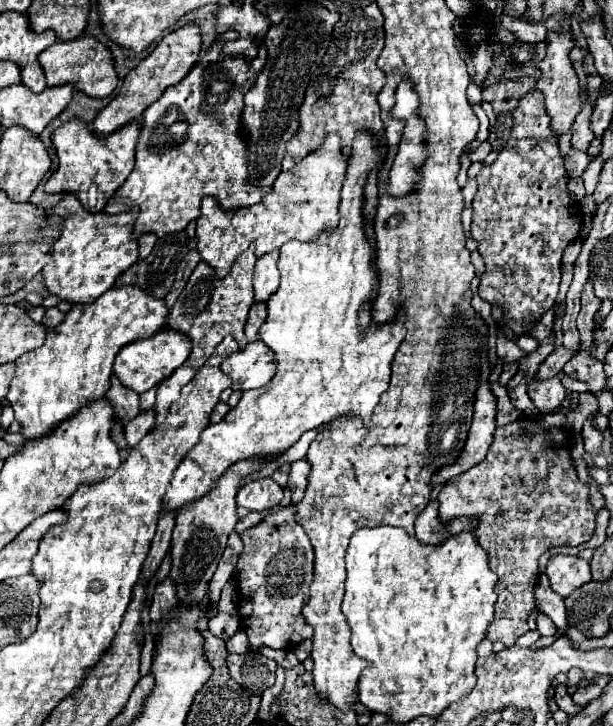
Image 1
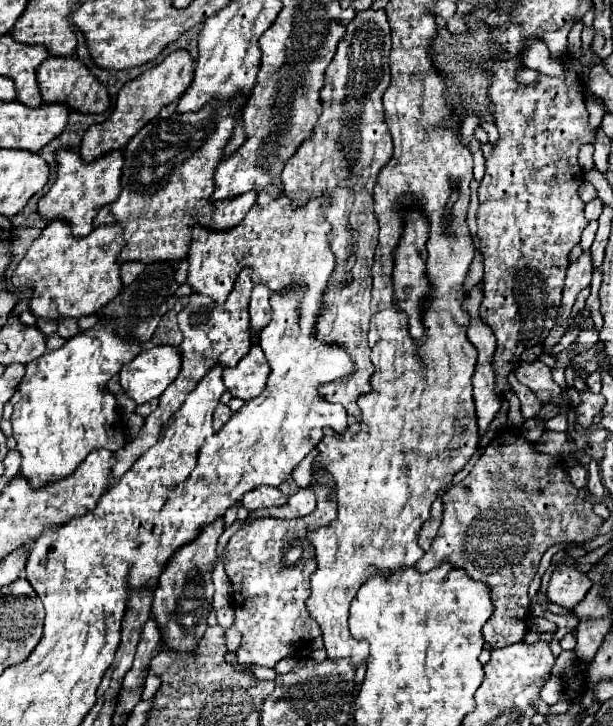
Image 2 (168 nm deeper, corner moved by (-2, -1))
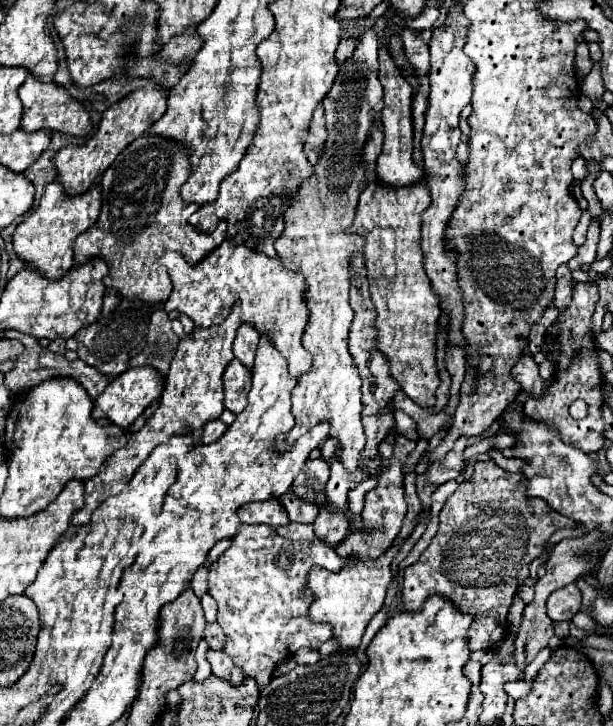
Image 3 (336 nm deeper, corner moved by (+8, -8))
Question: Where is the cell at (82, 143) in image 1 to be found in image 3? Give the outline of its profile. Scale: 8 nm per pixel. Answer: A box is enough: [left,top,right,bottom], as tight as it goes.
[14,182,102,278]

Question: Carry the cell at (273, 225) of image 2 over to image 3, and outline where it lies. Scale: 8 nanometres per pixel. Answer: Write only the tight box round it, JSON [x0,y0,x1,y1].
[160,236,310,378]

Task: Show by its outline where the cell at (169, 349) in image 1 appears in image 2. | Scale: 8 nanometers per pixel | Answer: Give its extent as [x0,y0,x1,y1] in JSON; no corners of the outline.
[120,345,182,405]

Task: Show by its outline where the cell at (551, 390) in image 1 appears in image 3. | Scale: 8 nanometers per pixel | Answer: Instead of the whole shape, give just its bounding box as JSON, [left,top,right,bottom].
[512,350,544,398]

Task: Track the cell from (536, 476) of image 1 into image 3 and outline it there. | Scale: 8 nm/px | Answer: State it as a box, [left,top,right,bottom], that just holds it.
[402,460,576,650]

